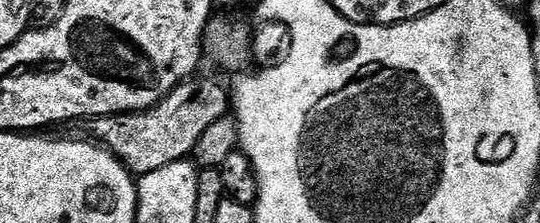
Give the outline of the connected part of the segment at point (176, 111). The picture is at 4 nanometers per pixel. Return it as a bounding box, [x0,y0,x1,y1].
[82,77,229,176]

